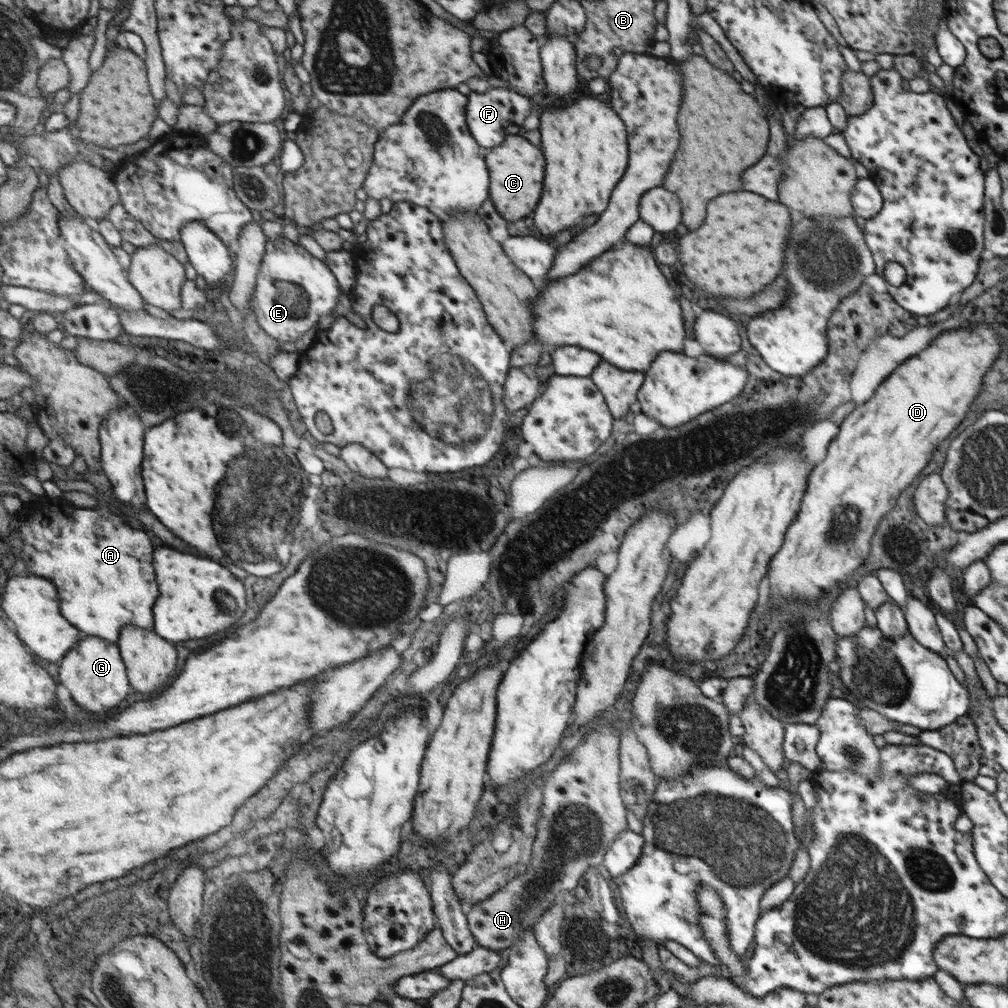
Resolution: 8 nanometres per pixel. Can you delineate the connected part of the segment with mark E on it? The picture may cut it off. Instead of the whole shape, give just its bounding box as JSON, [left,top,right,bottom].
[250,237,343,342]

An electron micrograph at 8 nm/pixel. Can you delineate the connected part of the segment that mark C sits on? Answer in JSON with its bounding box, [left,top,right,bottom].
[489,136,543,222]

